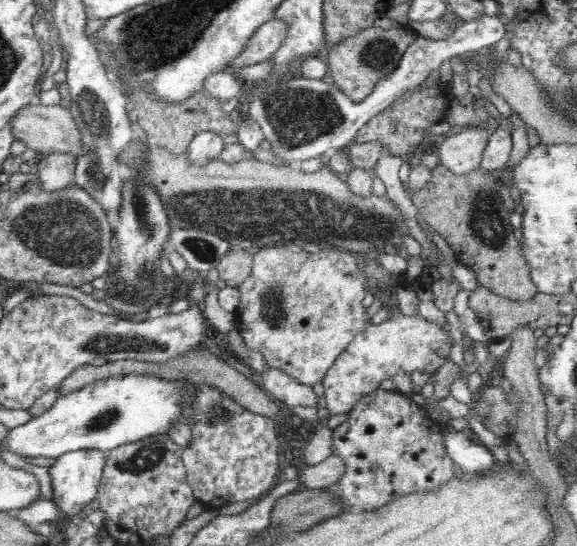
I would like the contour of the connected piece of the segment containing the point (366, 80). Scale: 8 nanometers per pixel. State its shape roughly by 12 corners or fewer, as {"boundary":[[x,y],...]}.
{"boundary":[[363,29],[329,49],[328,71],[354,103],[419,37]]}

